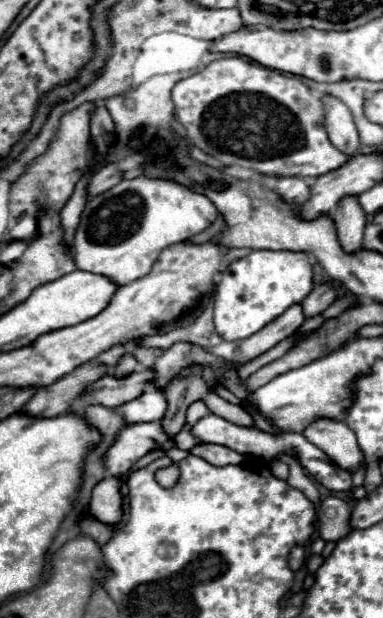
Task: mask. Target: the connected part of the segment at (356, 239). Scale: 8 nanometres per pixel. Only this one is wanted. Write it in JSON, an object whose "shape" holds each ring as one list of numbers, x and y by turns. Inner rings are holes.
{"shape":[[353,196,353,200,341,200,341,208,333,212,333,222,341,248,347,254,361,250,363,228,367,224,367,218,365,212,361,212,361,206,357,204,357,196]]}

